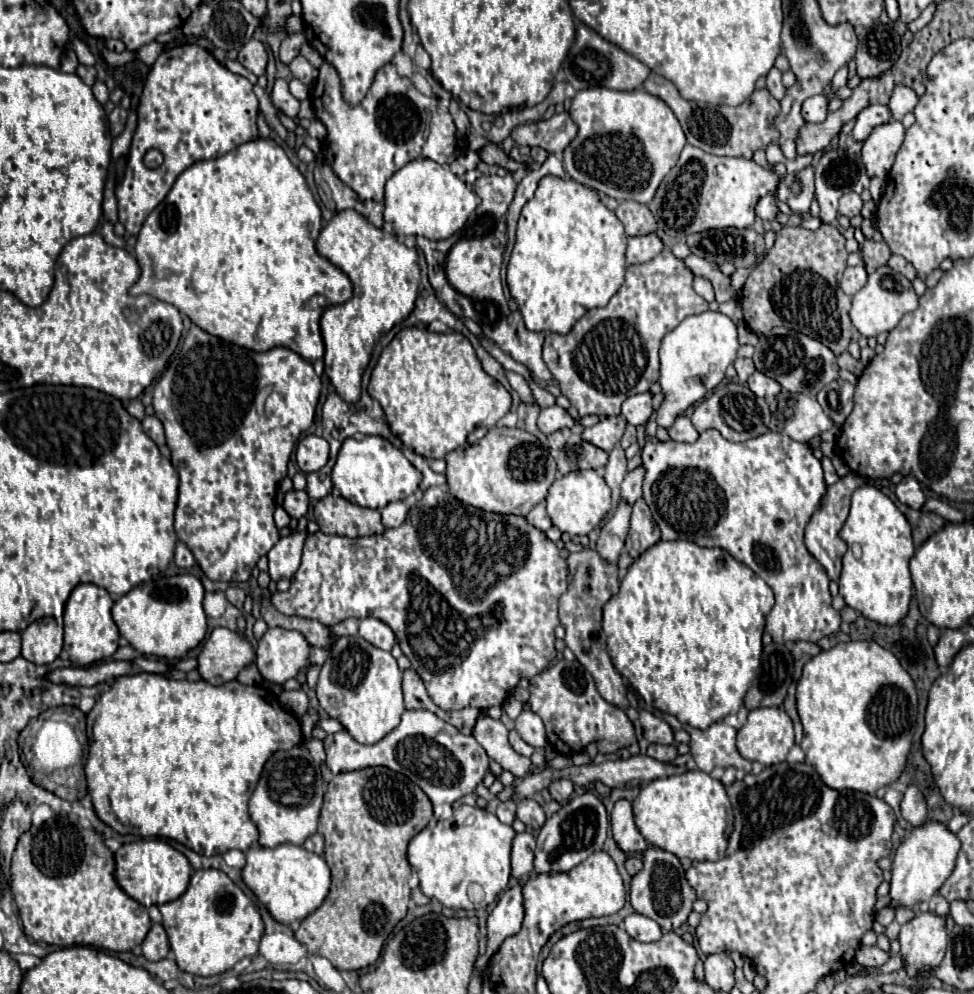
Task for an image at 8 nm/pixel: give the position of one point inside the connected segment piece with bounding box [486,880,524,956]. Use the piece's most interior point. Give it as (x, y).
(506, 919)

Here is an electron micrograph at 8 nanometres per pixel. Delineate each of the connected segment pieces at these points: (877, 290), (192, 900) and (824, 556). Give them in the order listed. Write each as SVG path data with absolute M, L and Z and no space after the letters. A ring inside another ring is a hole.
M880 266L872 274L868 274L866 286L854 294L852 308L850 308L850 320L862 336L870 338L882 332L890 332L900 322L900 318L916 310L916 306L918 306L918 296L912 288L912 282L904 278L900 272L894 272L890 266Z
M196 870L188 890L180 898L162 904L160 912L170 948L184 972L214 976L230 970L238 960L258 954L258 942L264 934L262 918L254 902L222 870Z
M848 472L844 478L840 478L836 484L828 486L826 488L826 494L824 494L824 500L820 504L820 508L812 514L812 518L808 520L806 524L806 534L804 534L804 542L806 542L806 548L810 550L810 554L826 568L828 576L832 580L838 580L840 578L840 568L842 568L842 556L846 552L846 544L844 540L838 536L838 530L842 528L846 516L848 516L848 508L850 508L850 496L852 492L864 484L864 478L862 476L856 476L854 472Z

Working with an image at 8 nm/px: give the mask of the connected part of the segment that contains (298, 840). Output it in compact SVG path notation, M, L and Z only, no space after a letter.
M302 744L294 746L292 750L280 750L266 762L248 810L252 822L258 826L260 846L274 848L284 842L302 846L306 838L316 834L324 796L324 780L318 772L320 770L314 764L308 748Z

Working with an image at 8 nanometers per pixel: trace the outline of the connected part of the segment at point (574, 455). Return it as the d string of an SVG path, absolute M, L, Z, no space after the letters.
M572 440L566 444L566 456L568 456L568 470L584 470L584 468L602 468L608 462L608 454L590 442L584 440Z

